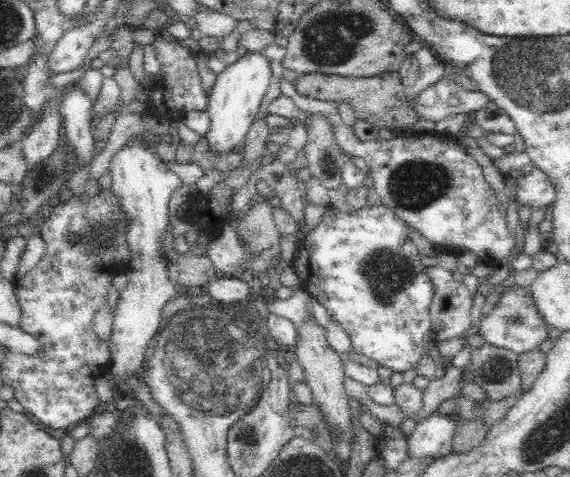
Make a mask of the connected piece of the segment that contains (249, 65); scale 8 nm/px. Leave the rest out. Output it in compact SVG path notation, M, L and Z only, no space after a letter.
M246 51L246 53L226 65L216 76L212 90L208 92L209 103L207 106L211 125L206 133L209 149L222 154L233 152L235 147L241 147L245 141L246 133L253 125L263 97L267 94L272 81L272 61L263 51Z

